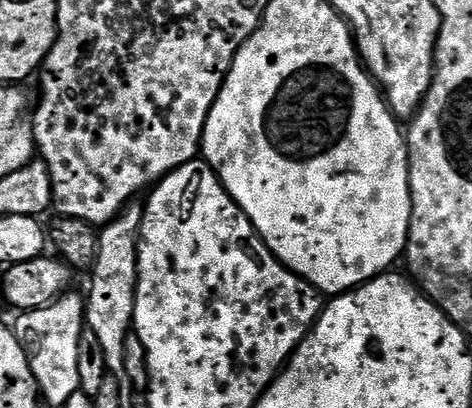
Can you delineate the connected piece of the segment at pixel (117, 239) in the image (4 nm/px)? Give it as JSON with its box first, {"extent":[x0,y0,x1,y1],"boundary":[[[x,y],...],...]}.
{"extent":[87,202,145,386],"boundary":[[[130,202],[115,219],[110,220],[100,229],[97,238],[97,257],[91,269],[93,281],[89,284],[89,296],[87,295],[87,326],[95,330],[99,343],[103,345],[103,355],[107,357],[110,376],[117,379],[123,386],[129,384],[127,366],[123,362],[123,350],[133,326],[133,311],[137,297],[137,242],[141,238],[144,213],[145,209],[140,203]]]}

